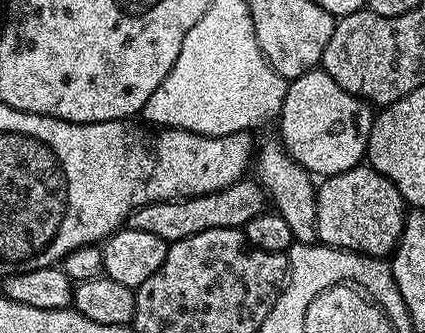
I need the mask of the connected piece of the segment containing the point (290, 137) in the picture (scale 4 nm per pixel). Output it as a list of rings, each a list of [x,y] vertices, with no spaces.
[[[315,67],[287,84],[282,110],[276,118],[276,126],[278,125],[279,131],[282,132],[280,144],[287,155],[303,165],[312,175],[325,179],[363,164],[375,116],[375,110],[369,101],[344,91],[344,87],[340,87],[340,83],[336,83],[336,79],[332,79],[332,75],[328,75],[325,69]]]

